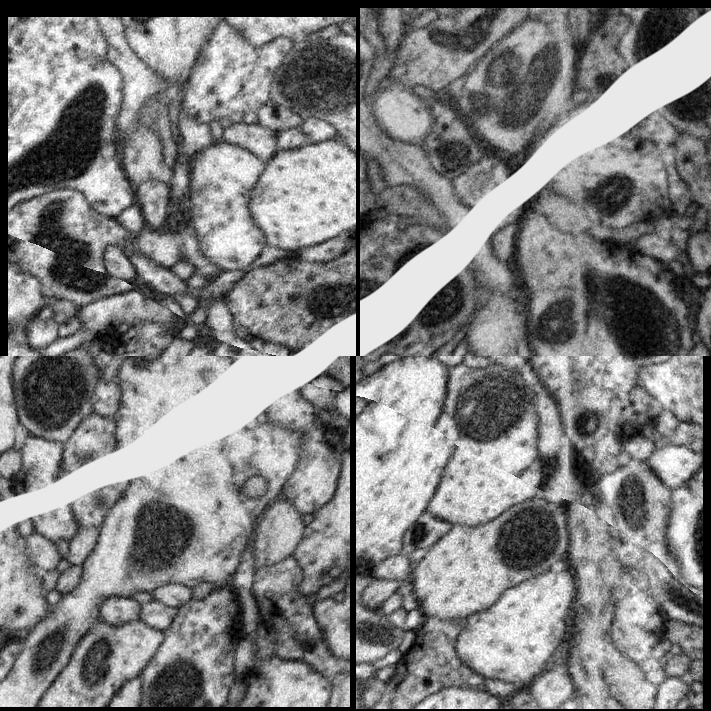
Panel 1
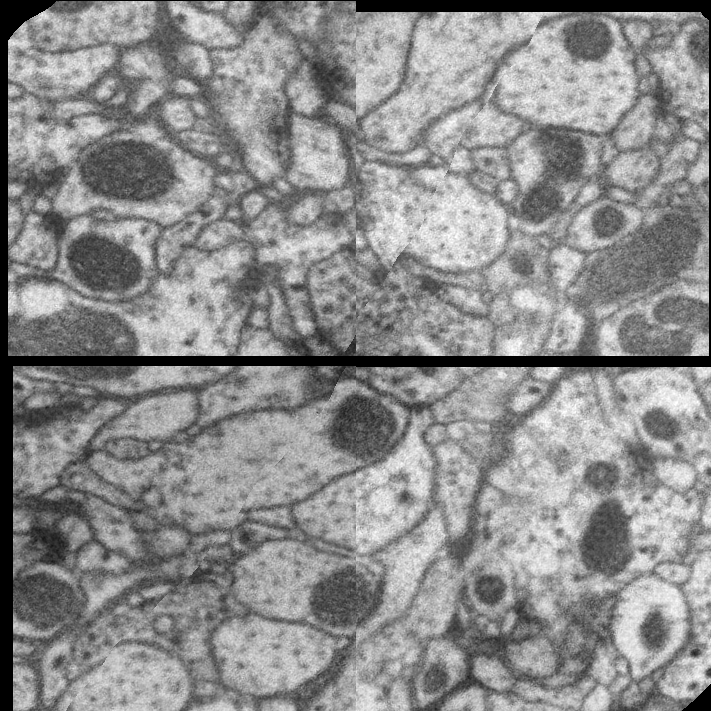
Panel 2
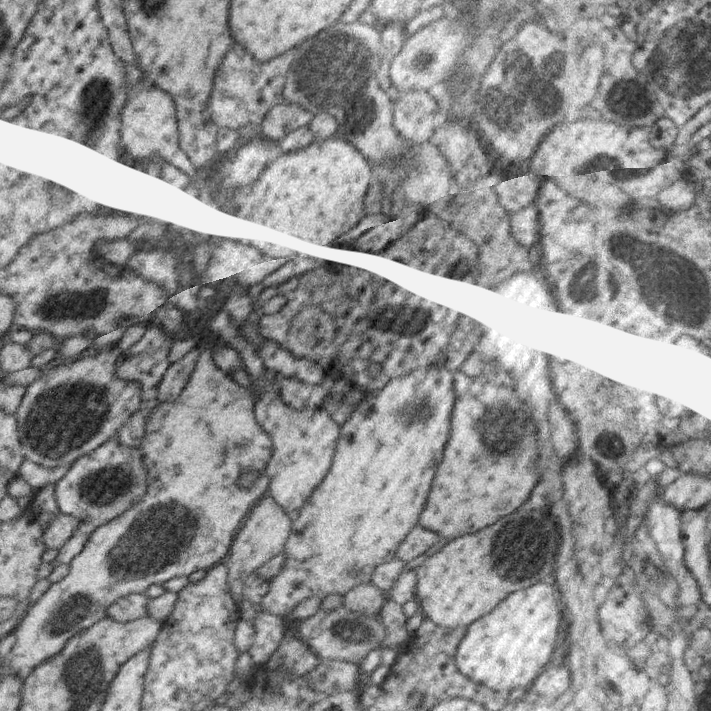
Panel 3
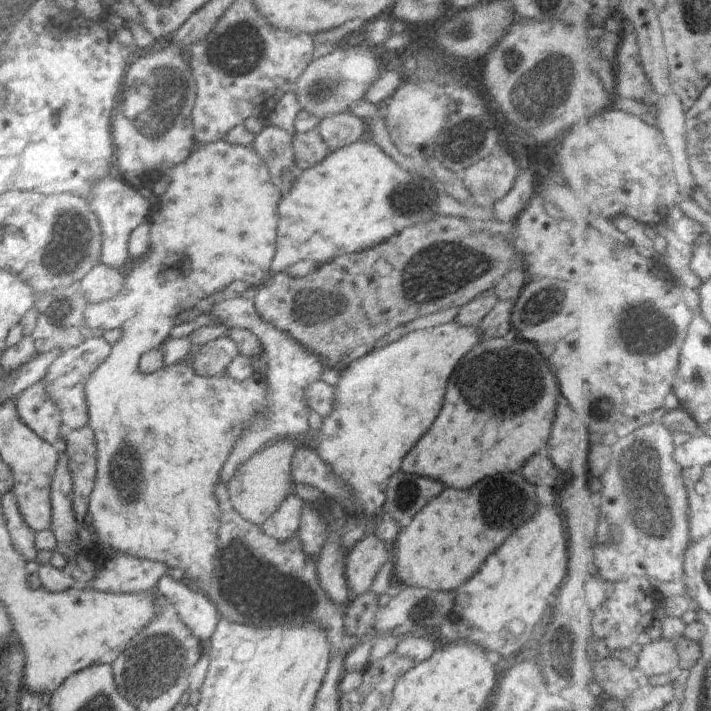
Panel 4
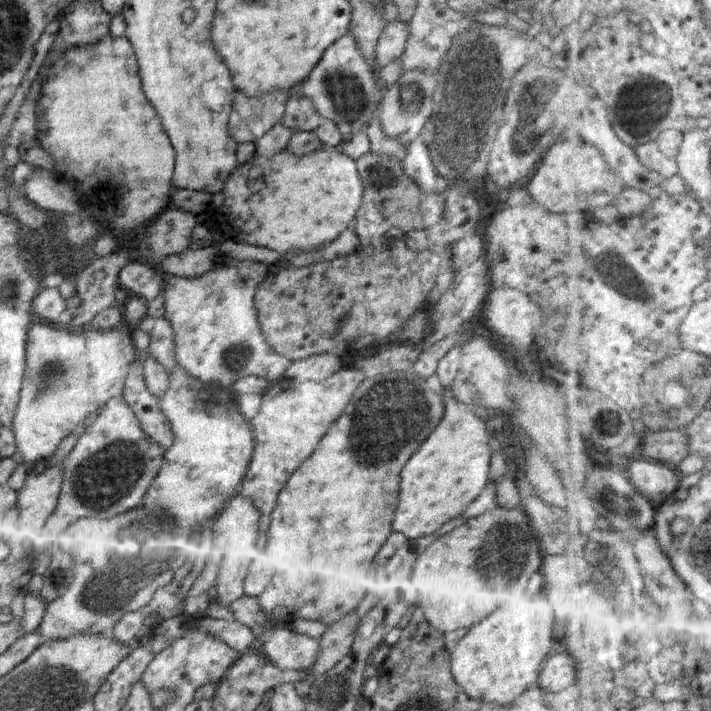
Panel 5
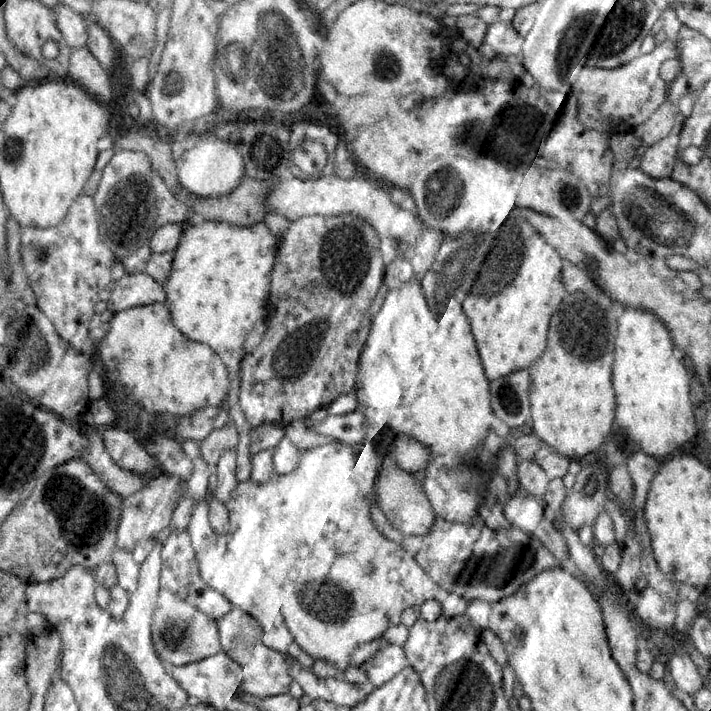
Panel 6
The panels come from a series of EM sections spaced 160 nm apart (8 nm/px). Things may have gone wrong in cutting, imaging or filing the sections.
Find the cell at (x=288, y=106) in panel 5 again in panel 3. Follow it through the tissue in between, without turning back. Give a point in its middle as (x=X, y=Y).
(x=283, y=119)

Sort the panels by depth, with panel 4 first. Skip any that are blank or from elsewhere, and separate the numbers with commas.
4, 6, 1, 3, 2, 5

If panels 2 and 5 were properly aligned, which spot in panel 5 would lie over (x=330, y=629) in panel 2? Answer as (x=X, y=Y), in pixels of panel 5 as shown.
(x=515, y=575)

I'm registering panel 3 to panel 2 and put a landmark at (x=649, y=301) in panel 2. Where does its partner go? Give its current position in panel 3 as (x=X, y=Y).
(x=504, y=92)

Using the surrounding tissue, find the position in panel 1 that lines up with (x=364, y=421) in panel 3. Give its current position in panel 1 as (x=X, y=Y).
(x=374, y=431)

